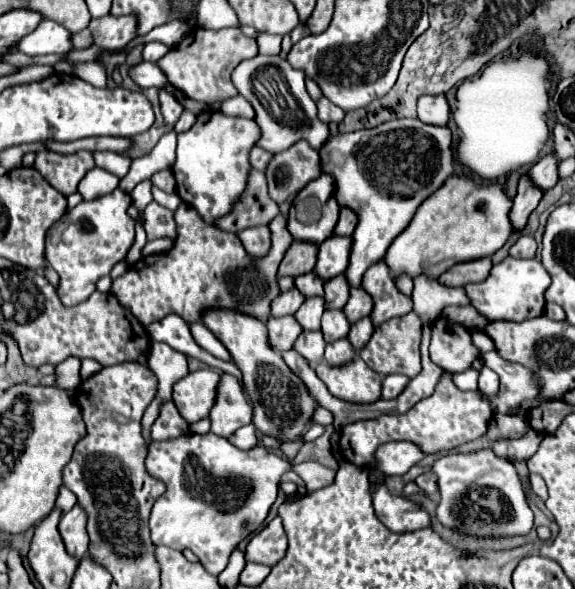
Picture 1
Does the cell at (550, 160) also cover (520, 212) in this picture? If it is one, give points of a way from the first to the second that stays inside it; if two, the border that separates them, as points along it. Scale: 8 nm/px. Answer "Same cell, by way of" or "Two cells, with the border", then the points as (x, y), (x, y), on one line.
Two cells, with the border (526, 171), (530, 173), (530, 177), (533, 178), (534, 183), (536, 185), (539, 185), (539, 188), (542, 188), (544, 191)

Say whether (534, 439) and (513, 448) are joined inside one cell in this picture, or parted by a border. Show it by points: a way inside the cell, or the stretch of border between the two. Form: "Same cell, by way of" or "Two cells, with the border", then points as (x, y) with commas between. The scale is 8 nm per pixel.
Same cell, by way of (523, 446)

